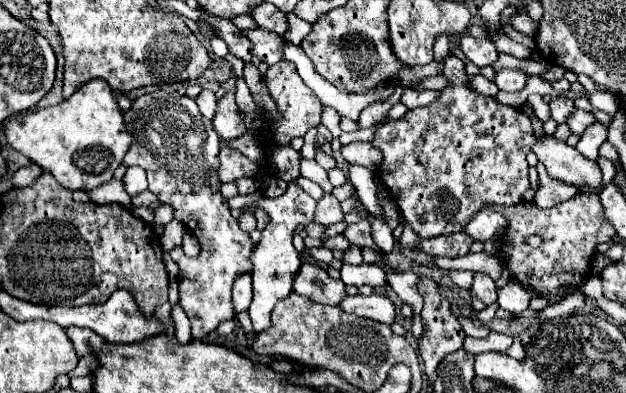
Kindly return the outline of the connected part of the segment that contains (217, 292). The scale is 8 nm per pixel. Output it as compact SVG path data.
M154 91L148 95L142 95L132 103L128 111L124 111L124 125L126 131L132 135L130 151L124 157L124 165L132 167L138 165L148 175L148 191L158 195L162 203L168 203L174 207L174 217L184 223L184 227L196 235L200 243L200 255L188 257L182 248L176 247L170 251L172 259L180 265L180 305L184 307L190 323L192 323L192 339L204 339L208 333L212 333L222 321L234 319L234 305L232 305L232 283L240 273L248 273L252 269L250 255L252 247L256 243L250 239L246 231L240 229L238 219L230 215L228 201L220 193L220 179L218 179L218 153L220 153L220 139L210 123L206 119L196 101L168 91Z

